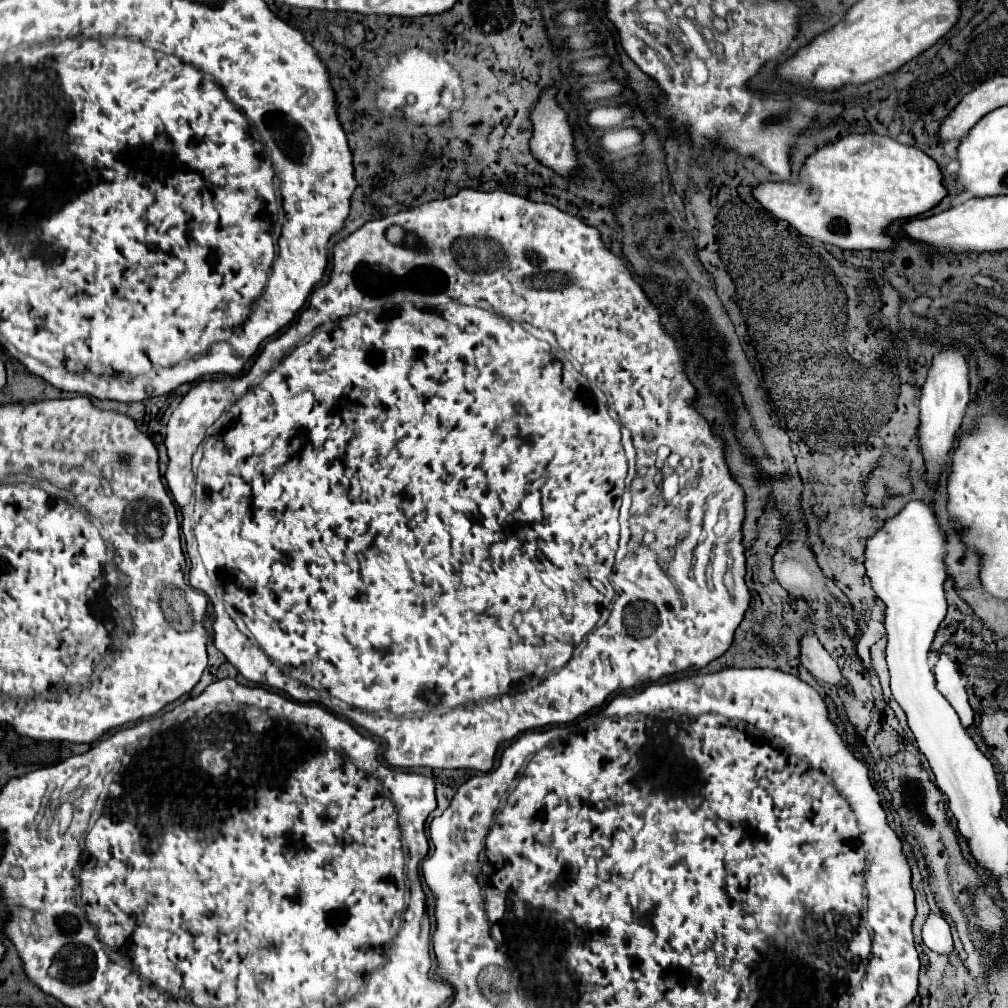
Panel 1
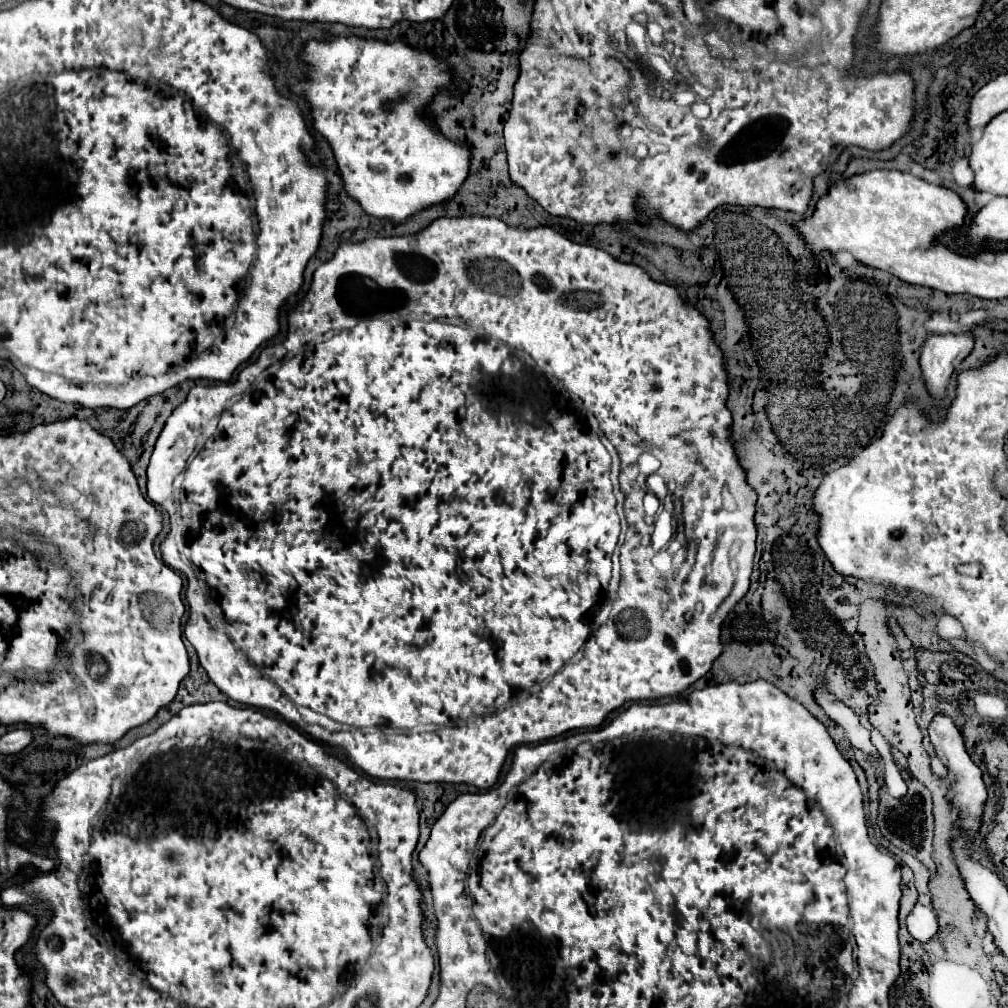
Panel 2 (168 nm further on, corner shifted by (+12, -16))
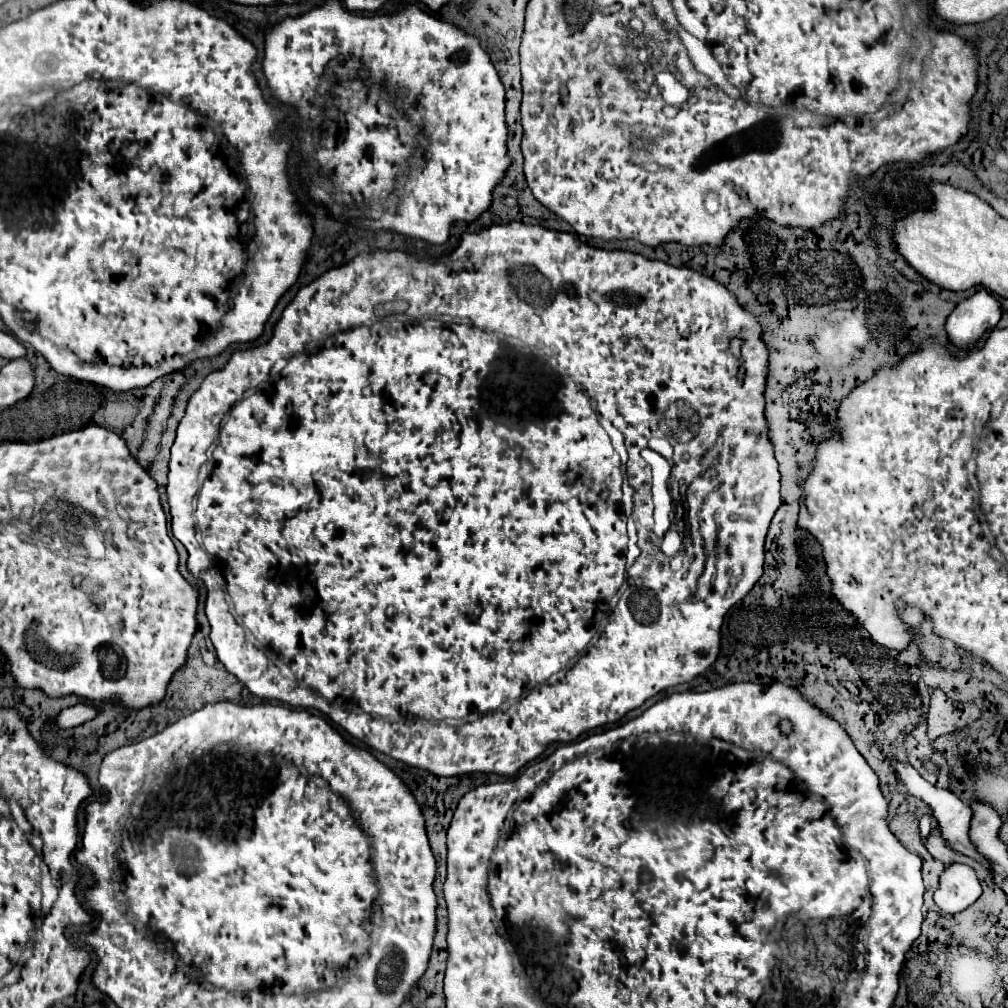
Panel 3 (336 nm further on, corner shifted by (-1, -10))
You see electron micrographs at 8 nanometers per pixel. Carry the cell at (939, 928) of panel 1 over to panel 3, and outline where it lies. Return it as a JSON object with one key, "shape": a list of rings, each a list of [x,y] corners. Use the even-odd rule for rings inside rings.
{"shape":[[[952,864],[942,874],[942,892],[934,892],[934,904],[946,914],[966,910],[980,896],[980,882],[975,870],[964,864]]]}

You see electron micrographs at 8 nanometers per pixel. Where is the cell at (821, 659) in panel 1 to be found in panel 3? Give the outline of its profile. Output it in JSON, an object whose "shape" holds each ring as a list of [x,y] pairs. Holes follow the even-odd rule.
{"shape":[[[894,760],[892,766],[894,766],[898,778],[906,784],[908,792],[910,792],[912,796],[918,796],[922,802],[926,802],[926,804],[930,806],[932,814],[934,814],[936,820],[940,822],[940,828],[942,828],[944,838],[948,840],[948,846],[954,848],[954,850],[960,852],[960,854],[966,854],[966,856],[978,860],[978,862],[984,864],[986,868],[990,868],[988,862],[986,862],[984,858],[980,858],[980,854],[976,854],[976,852],[972,850],[972,844],[970,844],[970,840],[968,840],[968,826],[970,826],[970,818],[972,818],[972,810],[970,810],[970,806],[968,806],[966,802],[962,802],[954,792],[950,792],[950,790],[940,790],[940,788],[934,788],[932,784],[928,784],[928,782],[926,782],[926,780],[924,780],[924,778],[910,766],[910,764],[902,764],[902,762]]]}

